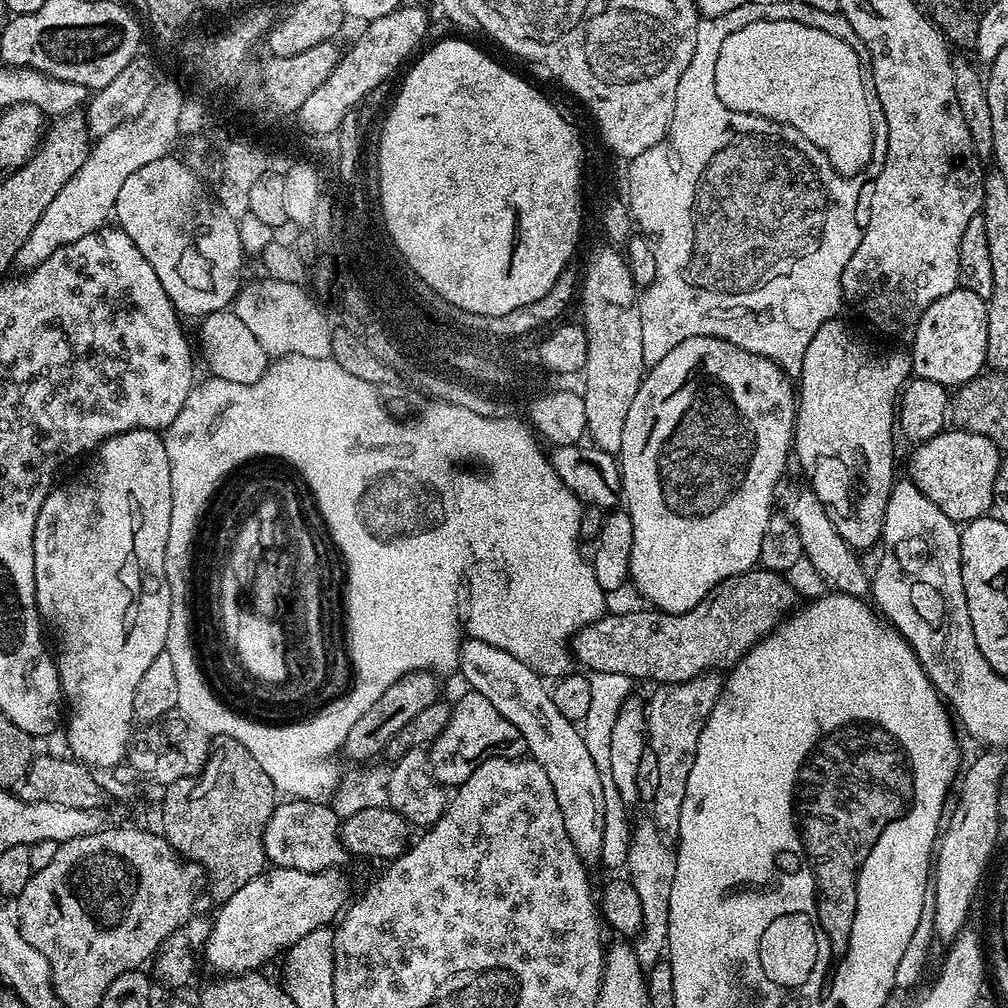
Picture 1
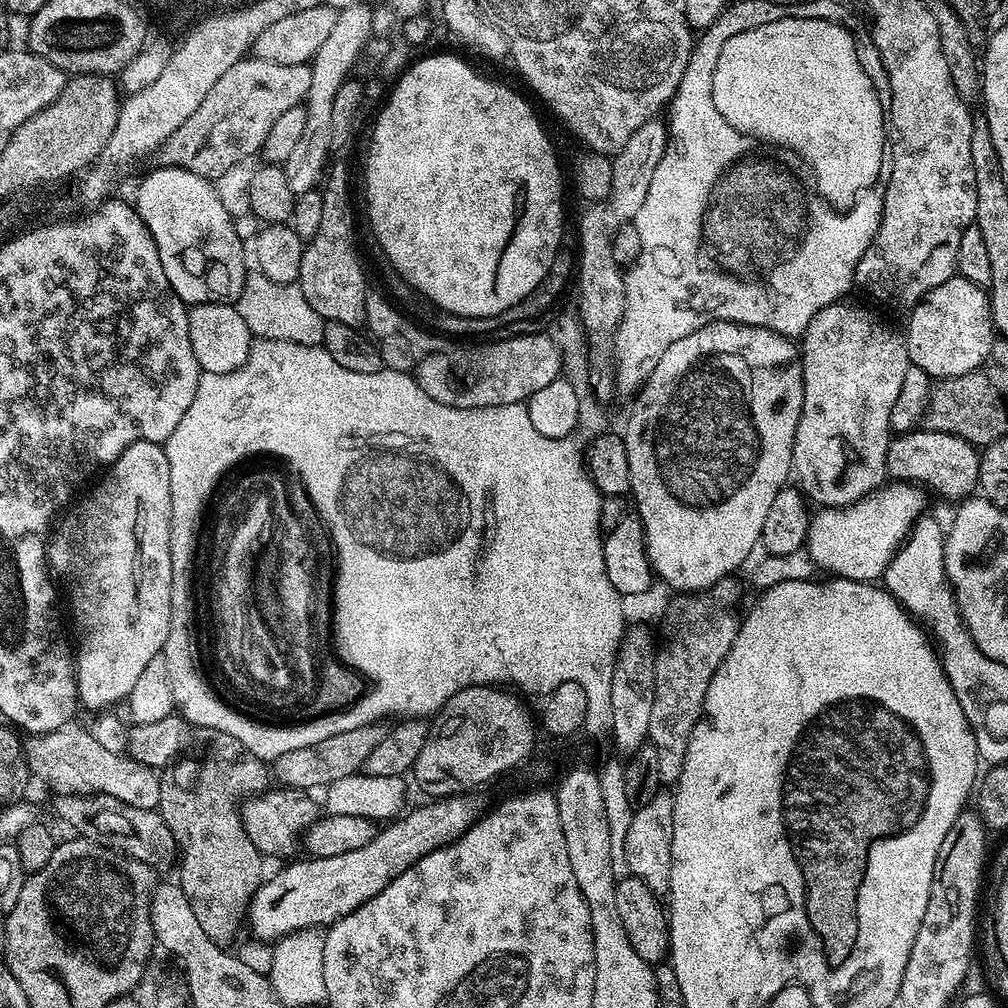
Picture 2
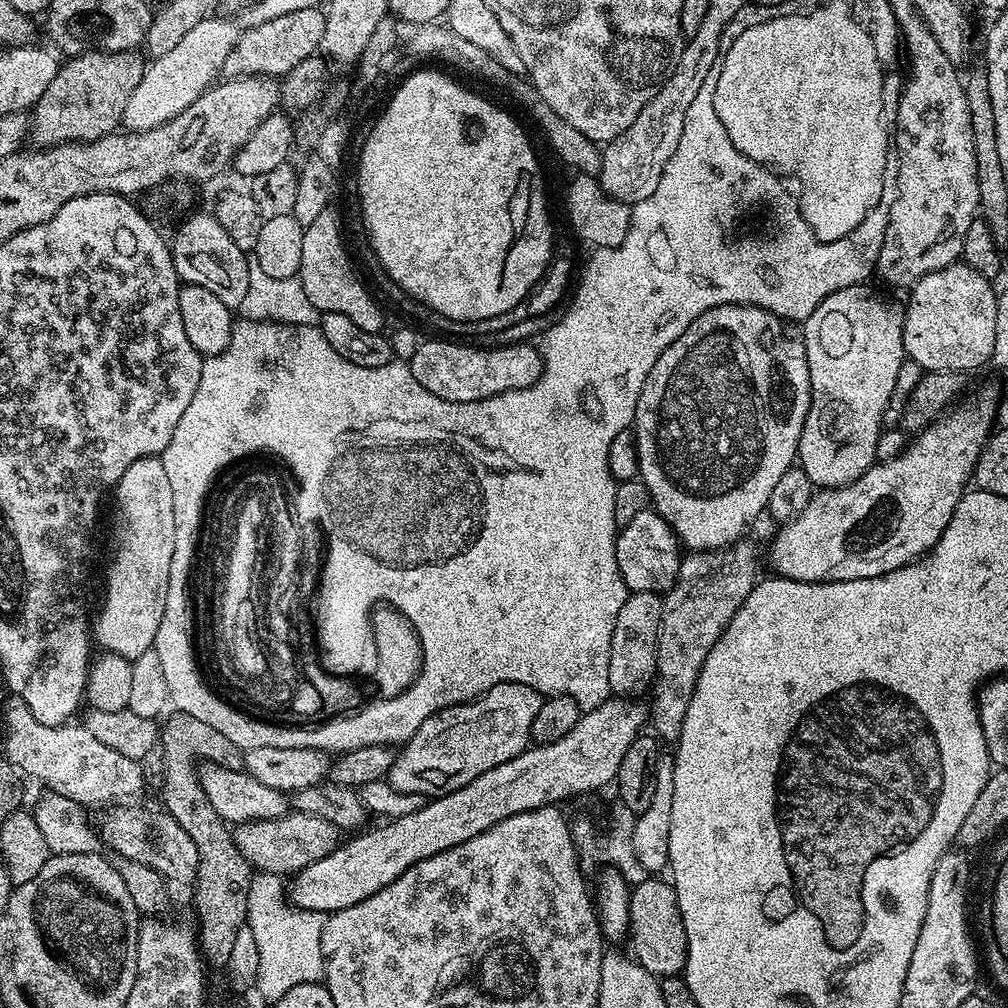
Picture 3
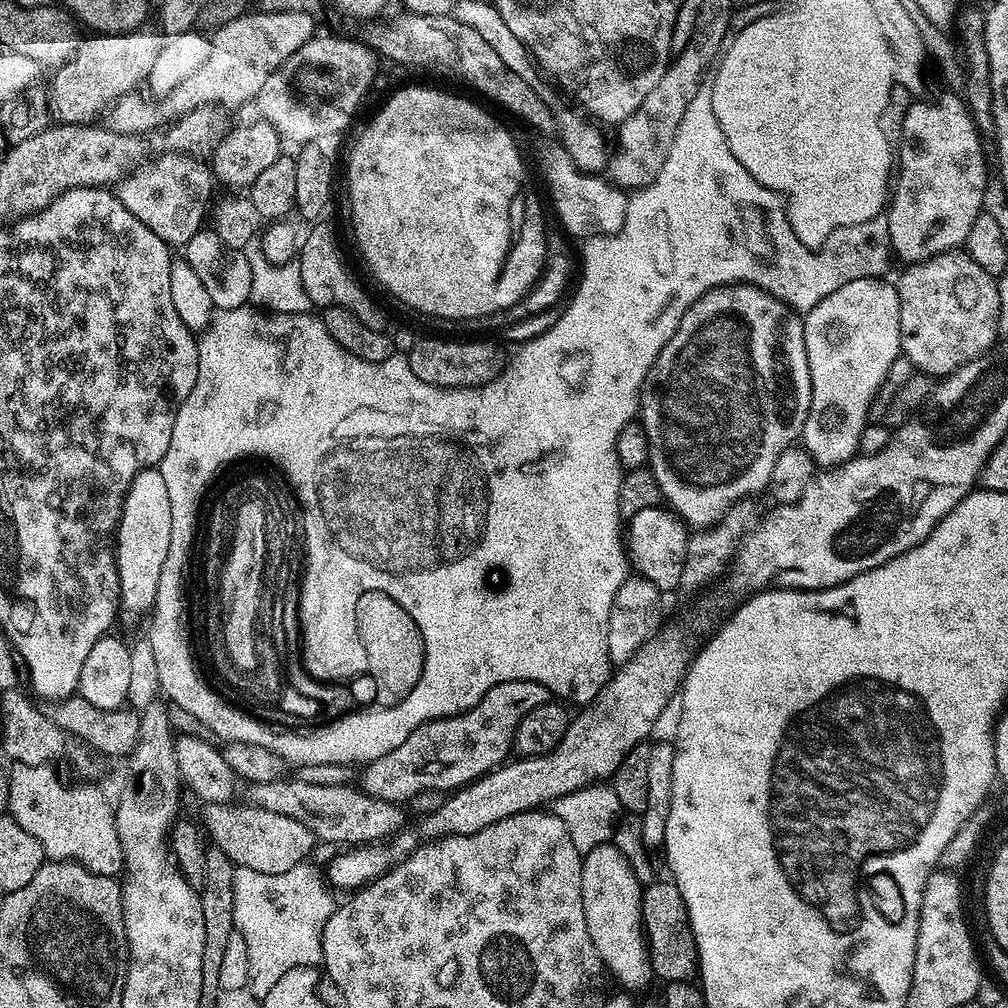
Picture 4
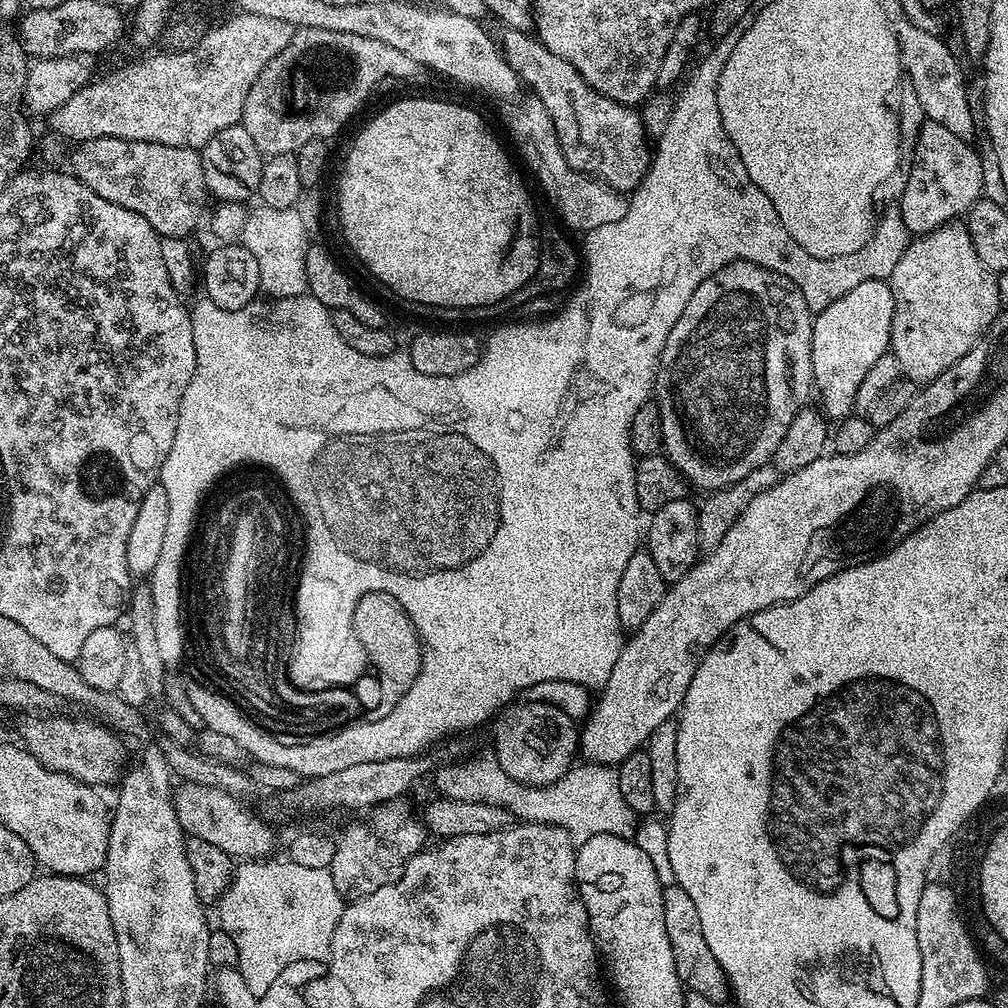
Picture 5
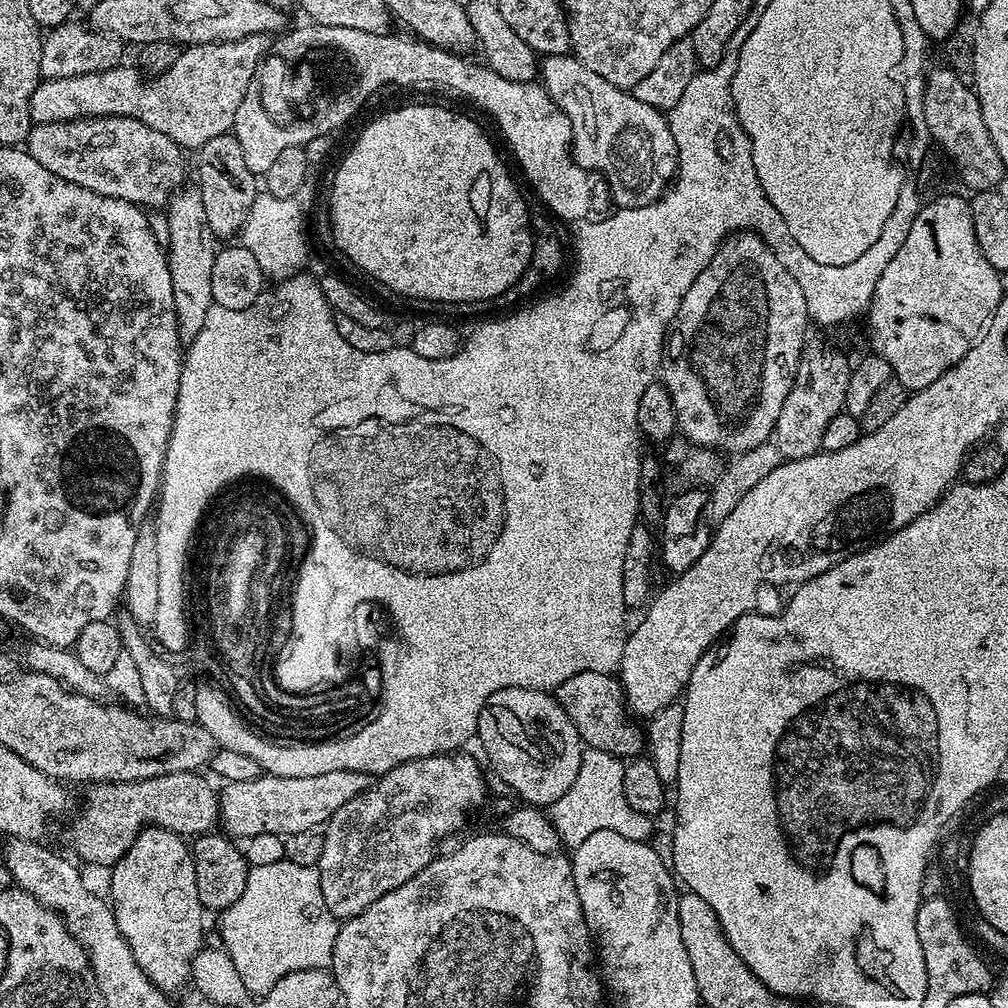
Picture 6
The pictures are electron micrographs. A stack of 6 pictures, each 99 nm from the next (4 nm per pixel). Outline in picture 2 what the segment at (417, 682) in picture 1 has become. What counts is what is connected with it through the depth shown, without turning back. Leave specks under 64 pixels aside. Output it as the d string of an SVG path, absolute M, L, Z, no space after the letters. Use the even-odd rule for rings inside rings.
M377 722L358 726L355 730L346 730L343 734L334 734L334 738L322 738L314 746L302 746L302 750L290 750L274 762L274 776L285 788L302 788L305 790L324 790L328 785L337 782L338 778L359 773L364 767L366 757L382 742L386 731L383 723Z

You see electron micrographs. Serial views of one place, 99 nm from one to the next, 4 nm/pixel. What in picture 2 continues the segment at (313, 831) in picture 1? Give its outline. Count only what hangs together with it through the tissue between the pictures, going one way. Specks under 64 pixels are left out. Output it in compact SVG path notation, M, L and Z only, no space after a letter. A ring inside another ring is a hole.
M272 786L259 796L249 796L241 803L242 826L246 834L250 834L250 842L254 842L254 846L261 854L268 858L271 856L292 858L297 855L296 851L301 851L304 833L318 819L316 800L312 796L315 795L302 788Z

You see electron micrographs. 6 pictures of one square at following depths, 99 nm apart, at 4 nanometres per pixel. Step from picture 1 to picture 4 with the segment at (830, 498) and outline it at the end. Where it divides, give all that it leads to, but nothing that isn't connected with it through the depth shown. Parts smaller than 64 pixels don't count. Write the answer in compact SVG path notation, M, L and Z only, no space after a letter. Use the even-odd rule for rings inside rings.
M881 277L855 279L834 290L804 316L804 341L812 383L810 410L806 414L802 446L821 469L845 464L860 452L862 430L870 422L870 402L876 396L894 358L901 355L901 300L895 285Z

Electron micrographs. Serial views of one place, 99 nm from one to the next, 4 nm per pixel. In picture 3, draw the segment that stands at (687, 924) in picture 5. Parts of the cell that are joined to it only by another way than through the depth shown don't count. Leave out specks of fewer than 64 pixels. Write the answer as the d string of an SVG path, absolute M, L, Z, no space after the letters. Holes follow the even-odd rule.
M649 878L631 889L628 936L632 940L631 955L651 976L679 976L688 957L686 926L678 906L676 890L664 878Z

